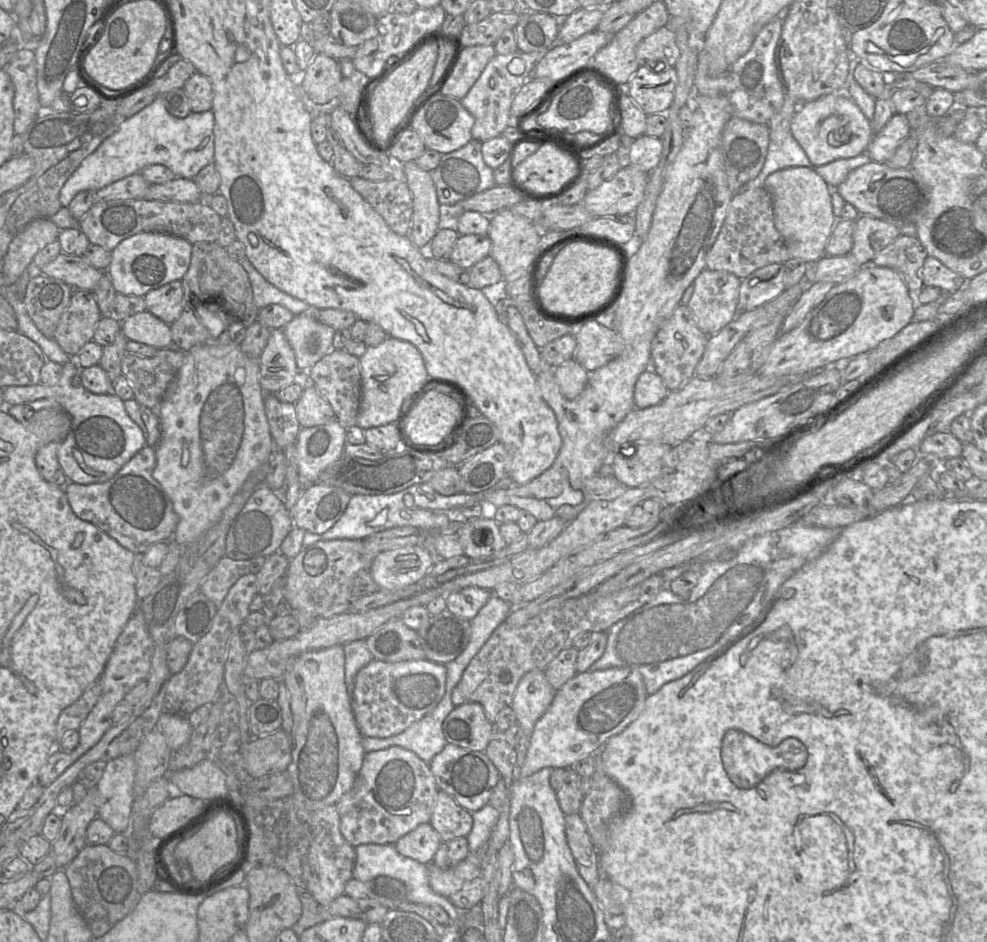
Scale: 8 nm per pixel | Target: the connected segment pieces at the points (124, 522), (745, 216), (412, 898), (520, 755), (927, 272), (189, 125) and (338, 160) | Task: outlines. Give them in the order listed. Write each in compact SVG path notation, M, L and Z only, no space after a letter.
M146 445L106 482L68 483L64 491L72 511L135 554L143 554L157 542L171 540L179 518L171 499L152 475L155 465L155 447Z
M765 187L734 194L718 237L706 255L706 269L724 271L744 279L767 265L790 259L787 244L774 223L771 197Z
M360 844L355 847L356 860L353 878L369 881L378 876L390 876L403 881L407 887L407 901L427 906L439 905L450 917L451 924L462 925L462 911L456 908L449 898L435 893L428 880L428 865L401 855L394 844Z
M532 670L518 682L510 705L522 729L522 736L516 747L516 775L524 764L534 726L549 708L555 692L542 670Z
M928 256L922 269L924 287L935 287L946 295L951 295L963 289L967 280L959 274L947 268L938 259Z
M157 96L148 106L125 119L69 176L59 195L62 207L69 206L81 191L98 191L154 164L168 167L176 177L194 179L205 166L214 162L214 124L212 110L191 111L186 117L178 118L168 112L164 96Z
M330 113L317 114L312 122L318 122L327 130L327 141L330 142L334 151L332 166L336 172L347 179L357 177L363 164L345 148L333 126Z

